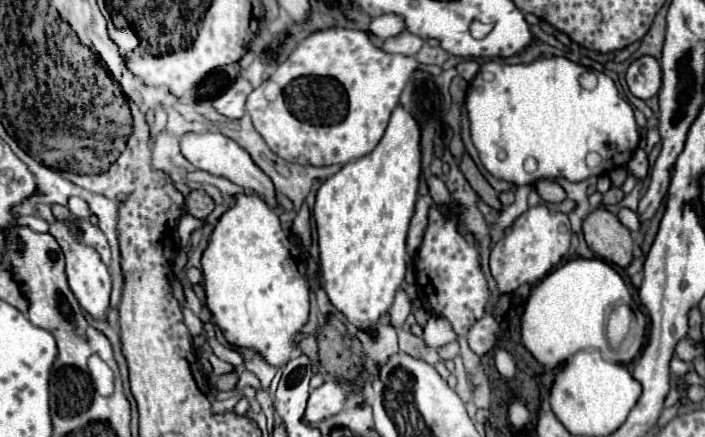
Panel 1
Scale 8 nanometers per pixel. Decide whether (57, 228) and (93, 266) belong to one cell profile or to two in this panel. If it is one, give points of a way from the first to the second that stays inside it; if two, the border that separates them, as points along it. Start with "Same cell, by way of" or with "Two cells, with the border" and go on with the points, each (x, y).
Same cell, by way of (76, 247)

